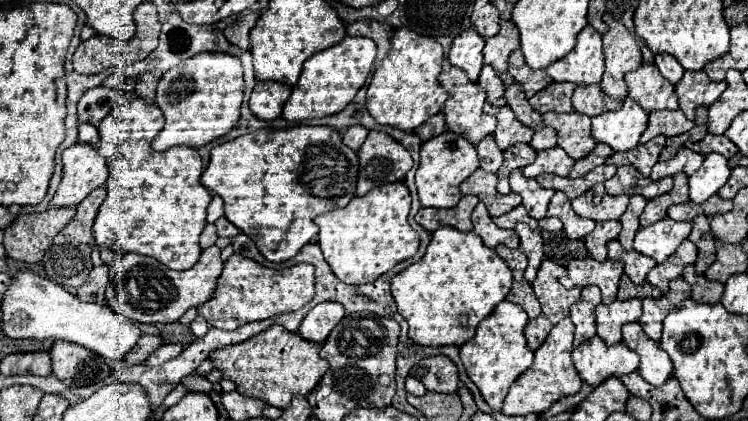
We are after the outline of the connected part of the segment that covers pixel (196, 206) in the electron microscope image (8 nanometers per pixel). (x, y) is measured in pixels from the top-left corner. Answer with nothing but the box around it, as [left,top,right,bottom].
[93,98,211,270]

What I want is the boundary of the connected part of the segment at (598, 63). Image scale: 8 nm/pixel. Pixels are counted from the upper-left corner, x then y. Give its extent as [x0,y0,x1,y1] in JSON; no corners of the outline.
[545,26,603,84]

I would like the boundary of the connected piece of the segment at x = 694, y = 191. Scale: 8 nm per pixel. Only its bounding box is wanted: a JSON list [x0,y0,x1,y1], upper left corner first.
[689,154,731,204]

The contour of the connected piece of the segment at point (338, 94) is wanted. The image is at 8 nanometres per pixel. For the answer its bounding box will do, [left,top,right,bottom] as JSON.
[283,36,377,122]

